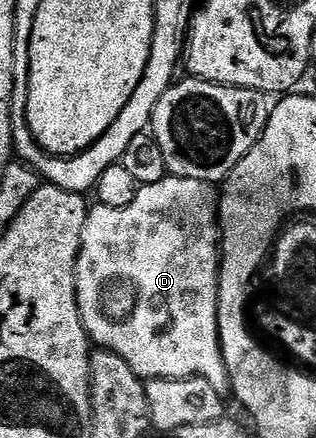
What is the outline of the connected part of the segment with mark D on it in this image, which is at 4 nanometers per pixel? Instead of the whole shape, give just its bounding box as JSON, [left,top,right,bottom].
[73,174,230,392]

